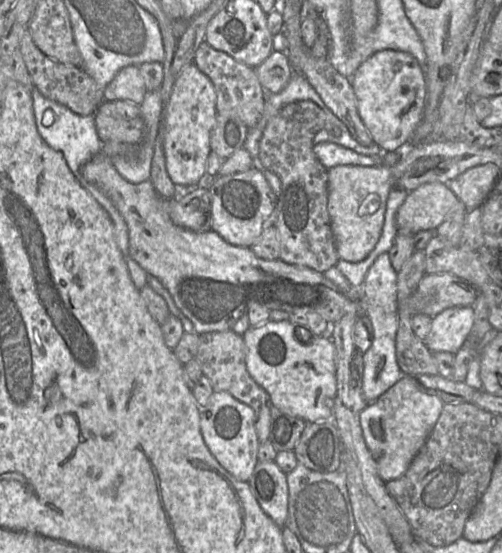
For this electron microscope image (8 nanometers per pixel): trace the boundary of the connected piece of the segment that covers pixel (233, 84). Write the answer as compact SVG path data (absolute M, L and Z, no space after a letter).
M206 42L200 44L196 50L193 63L214 85L217 114L235 115L249 129L259 122L263 115L267 92L259 83L254 68L235 60L225 52L214 49Z

